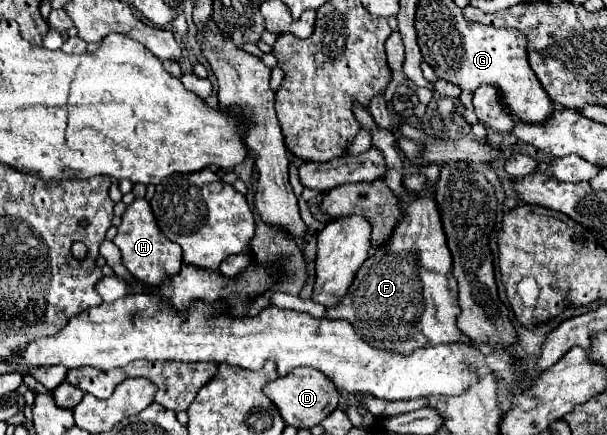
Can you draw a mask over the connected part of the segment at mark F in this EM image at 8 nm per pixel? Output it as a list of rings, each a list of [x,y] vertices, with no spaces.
[[[420,170],[404,174],[404,190],[410,200],[398,198],[402,218],[394,226],[392,236],[384,246],[374,248],[340,302],[326,308],[326,318],[348,320],[370,346],[404,356],[414,352],[416,346],[470,342],[456,326],[460,306],[452,274],[452,254],[446,244],[434,192],[424,182],[426,176]]]

